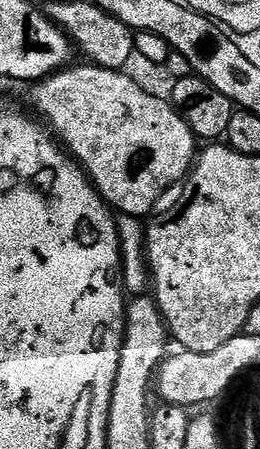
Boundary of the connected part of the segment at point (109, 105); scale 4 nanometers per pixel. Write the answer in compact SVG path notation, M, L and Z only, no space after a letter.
M68 66L62 72L55 72L52 76L47 77L46 80L38 81L32 87L35 89L31 92L31 104L44 116L42 119L49 125L50 131L57 137L58 143L78 161L83 171L87 173L91 183L99 191L100 196L107 201L112 209L118 210L125 215L133 215L140 218L146 217L146 212L162 198L163 191L166 188L173 187L175 183L178 185L190 173L197 159L197 147L195 148L197 137L191 133L189 126L180 118L179 112L172 104L161 98L153 98L149 94L145 94L145 90L141 90L141 86L137 86L137 82L133 82L133 78L129 78L122 70L97 68L94 66L86 66L87 68L75 67Z

